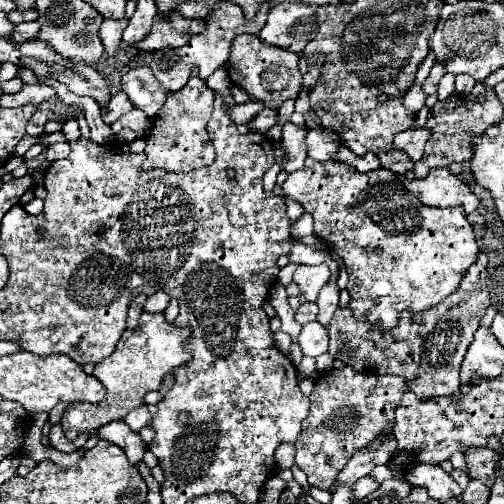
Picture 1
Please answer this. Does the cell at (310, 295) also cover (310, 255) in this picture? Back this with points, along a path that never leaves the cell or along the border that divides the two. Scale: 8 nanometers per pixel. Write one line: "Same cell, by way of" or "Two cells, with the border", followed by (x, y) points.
Two cells, with the border (295, 266), (297, 266), (298, 264), (327, 264), (331, 271), (331, 276), (329, 277), (329, 280), (327, 281), (326, 285)

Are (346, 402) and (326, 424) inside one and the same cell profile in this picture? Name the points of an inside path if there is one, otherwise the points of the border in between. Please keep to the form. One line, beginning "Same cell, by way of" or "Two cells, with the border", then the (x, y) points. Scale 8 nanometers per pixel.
Same cell, by way of (326, 404)

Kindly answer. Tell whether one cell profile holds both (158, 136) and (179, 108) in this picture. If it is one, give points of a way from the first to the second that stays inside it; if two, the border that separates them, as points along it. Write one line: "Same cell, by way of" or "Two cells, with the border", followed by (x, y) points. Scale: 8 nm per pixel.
Same cell, by way of (169, 121)

